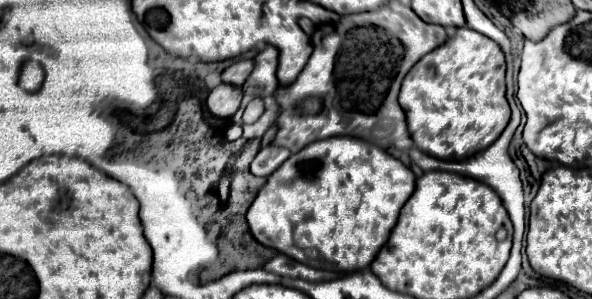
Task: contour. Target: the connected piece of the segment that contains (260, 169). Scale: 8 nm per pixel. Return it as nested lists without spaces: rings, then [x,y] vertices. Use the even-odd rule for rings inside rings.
[[[274,144],[262,146],[260,152],[256,154],[256,158],[252,160],[252,174],[268,178],[288,156],[290,156],[290,152],[286,148],[276,148]]]

